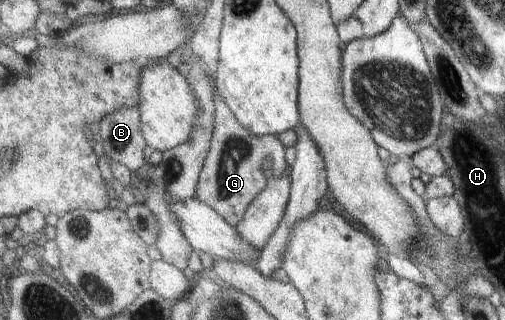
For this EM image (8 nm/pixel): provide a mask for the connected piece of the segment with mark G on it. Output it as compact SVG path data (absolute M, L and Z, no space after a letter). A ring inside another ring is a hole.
M216 89L216 126L212 137L212 146L205 160L199 183L198 198L220 213L231 225L236 226L243 221L254 199L267 187L269 180L263 173L263 161L272 159L273 177L282 178L287 169L285 163L285 145L276 135L263 137L251 133L238 117L231 111L222 95Z

